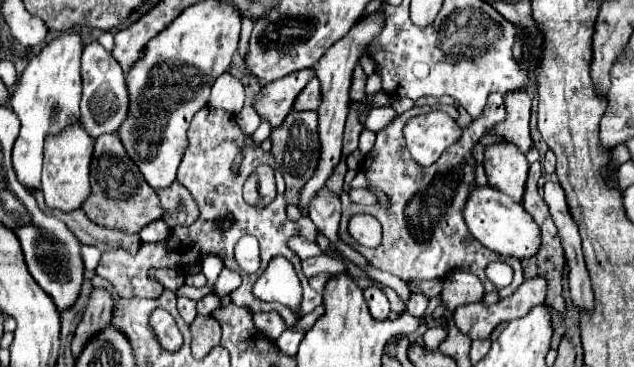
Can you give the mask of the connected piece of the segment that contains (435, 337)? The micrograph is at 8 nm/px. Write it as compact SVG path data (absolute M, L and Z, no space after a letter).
M430 325L430 327L423 335L423 345L428 349L438 349L438 346L446 339L448 333L440 325Z

